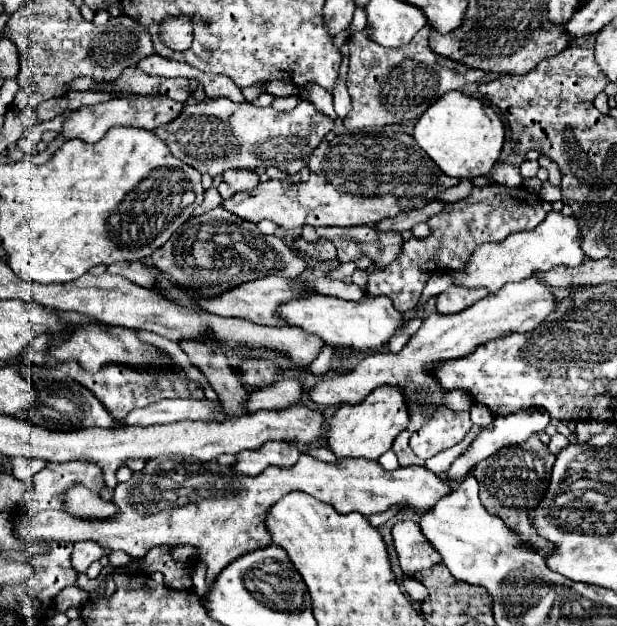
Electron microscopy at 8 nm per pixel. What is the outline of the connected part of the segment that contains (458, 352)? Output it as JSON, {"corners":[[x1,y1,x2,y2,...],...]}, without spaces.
{"corners":[[537,277,521,281,521,283,507,283,499,293,487,295,485,299,477,301,469,309,455,313,455,315,441,315,431,313,419,331,409,339,409,343,399,353,379,351,369,353,365,359,359,361,359,365,347,373,341,373,335,379,319,381,317,385,309,387,309,397,313,403,331,407,331,405,357,405,361,403,371,389,377,389,381,385,393,385,399,387,405,405,409,409,409,427,407,431,413,433,421,429,429,421,429,417,419,417,419,407,441,407,445,405,443,397,447,389,435,379,435,365,439,367,445,361,461,359,471,355,479,345,499,339,503,335,511,333,529,333,533,331,545,317,555,309,555,299,551,297,549,289,539,283]]}

